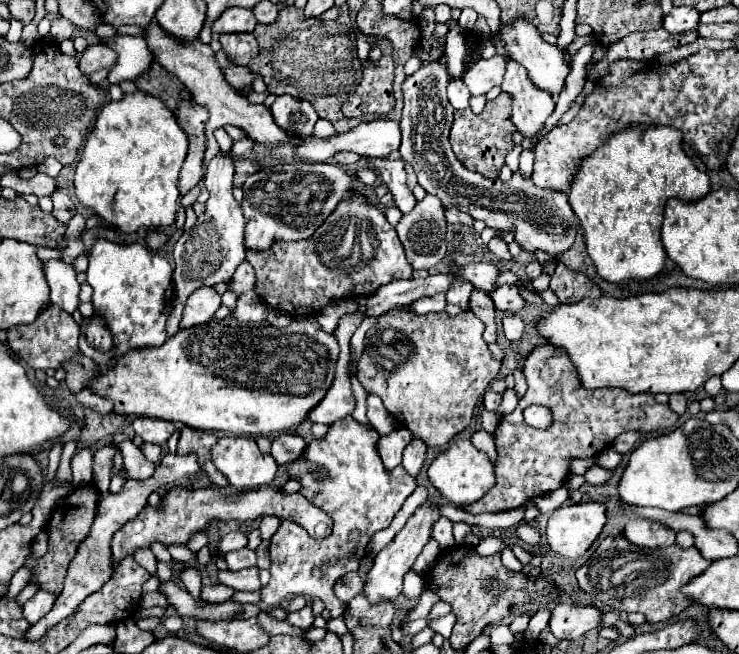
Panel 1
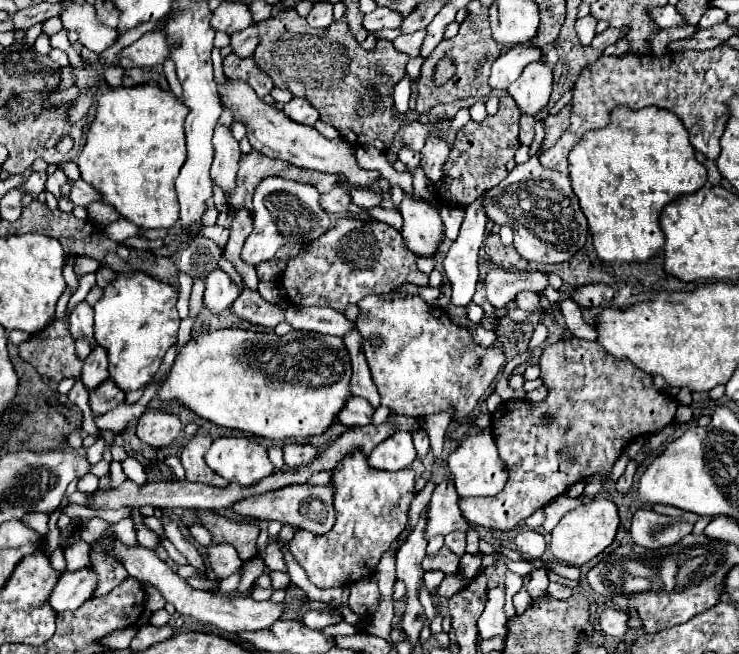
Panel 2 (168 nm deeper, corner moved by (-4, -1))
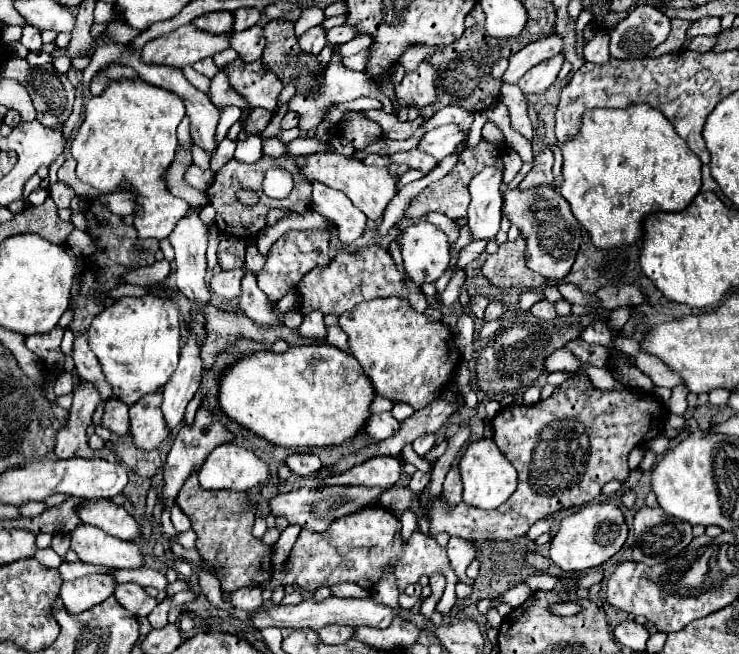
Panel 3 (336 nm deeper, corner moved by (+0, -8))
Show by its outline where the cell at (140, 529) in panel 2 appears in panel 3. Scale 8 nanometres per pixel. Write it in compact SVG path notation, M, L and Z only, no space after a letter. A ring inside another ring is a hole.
M83 499L77 511L83 523L95 525L113 537L129 541L139 535L135 519L111 499Z

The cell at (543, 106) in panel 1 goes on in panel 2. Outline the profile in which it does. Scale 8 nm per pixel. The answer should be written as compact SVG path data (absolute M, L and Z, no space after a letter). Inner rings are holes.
M545 62L525 66L521 76L507 88L523 116L537 116L549 102L553 72Z

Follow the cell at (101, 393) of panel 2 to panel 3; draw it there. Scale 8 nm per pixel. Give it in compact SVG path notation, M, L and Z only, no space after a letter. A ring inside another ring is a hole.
M109 399L105 403L105 413L103 413L103 427L107 427L111 433L117 435L127 435L129 433L129 415L127 415L127 405L119 403L119 399Z

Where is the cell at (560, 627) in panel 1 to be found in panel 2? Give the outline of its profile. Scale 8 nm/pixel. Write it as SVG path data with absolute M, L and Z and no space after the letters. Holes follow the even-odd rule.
M603 610L599 616L599 628L607 636L621 638L627 632L627 614L621 610Z

